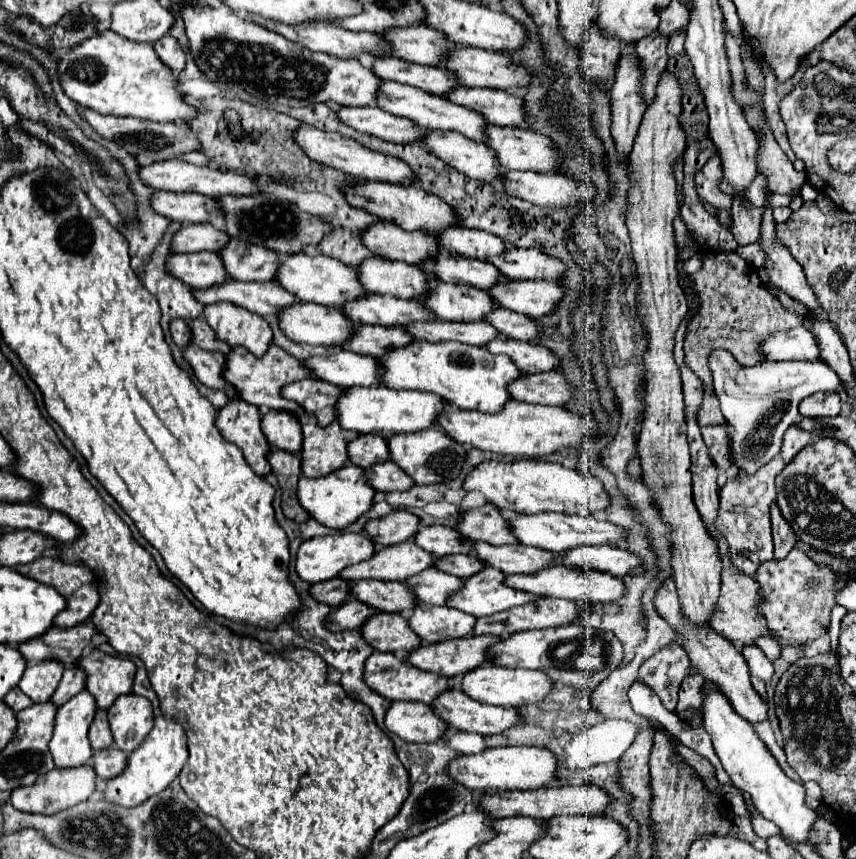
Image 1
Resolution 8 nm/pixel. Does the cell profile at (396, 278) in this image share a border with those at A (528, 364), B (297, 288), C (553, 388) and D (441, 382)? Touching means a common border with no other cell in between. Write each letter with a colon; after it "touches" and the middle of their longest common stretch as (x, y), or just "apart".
A: apart
B: touches (359, 281)
C: apart
D: apart

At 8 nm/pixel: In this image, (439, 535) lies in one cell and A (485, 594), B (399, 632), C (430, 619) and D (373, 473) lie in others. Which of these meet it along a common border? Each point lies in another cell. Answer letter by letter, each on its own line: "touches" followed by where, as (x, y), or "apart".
A: apart
B: apart
C: apart
D: apart

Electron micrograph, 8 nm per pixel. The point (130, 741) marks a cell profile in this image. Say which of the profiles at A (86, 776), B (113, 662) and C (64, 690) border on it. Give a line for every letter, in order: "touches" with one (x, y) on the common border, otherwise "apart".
A: apart
B: touches (117, 697)
C: apart

